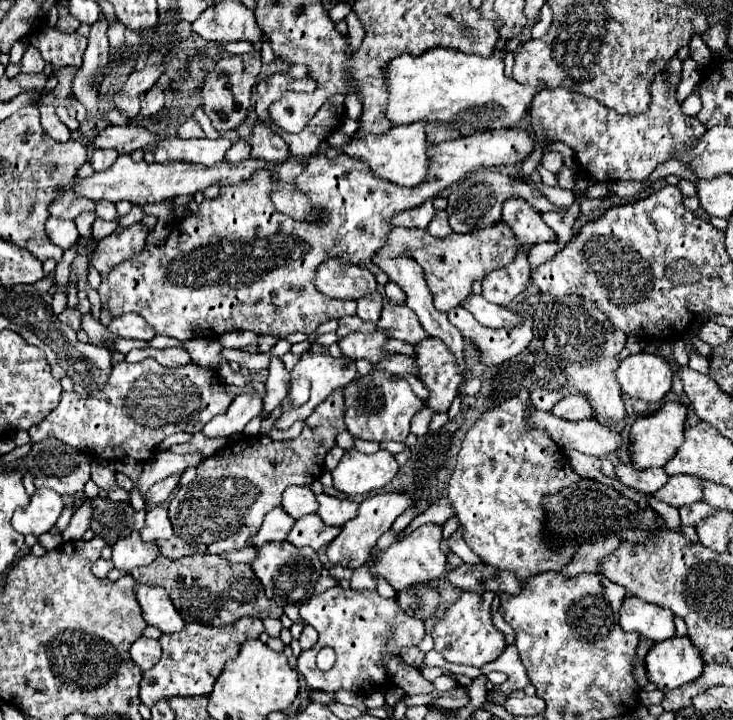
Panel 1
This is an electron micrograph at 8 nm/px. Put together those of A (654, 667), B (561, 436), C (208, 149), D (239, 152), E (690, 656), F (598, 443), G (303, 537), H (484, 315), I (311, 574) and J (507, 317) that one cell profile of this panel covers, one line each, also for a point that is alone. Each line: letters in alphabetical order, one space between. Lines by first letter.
A E
B F
C
D
G
H J
I

